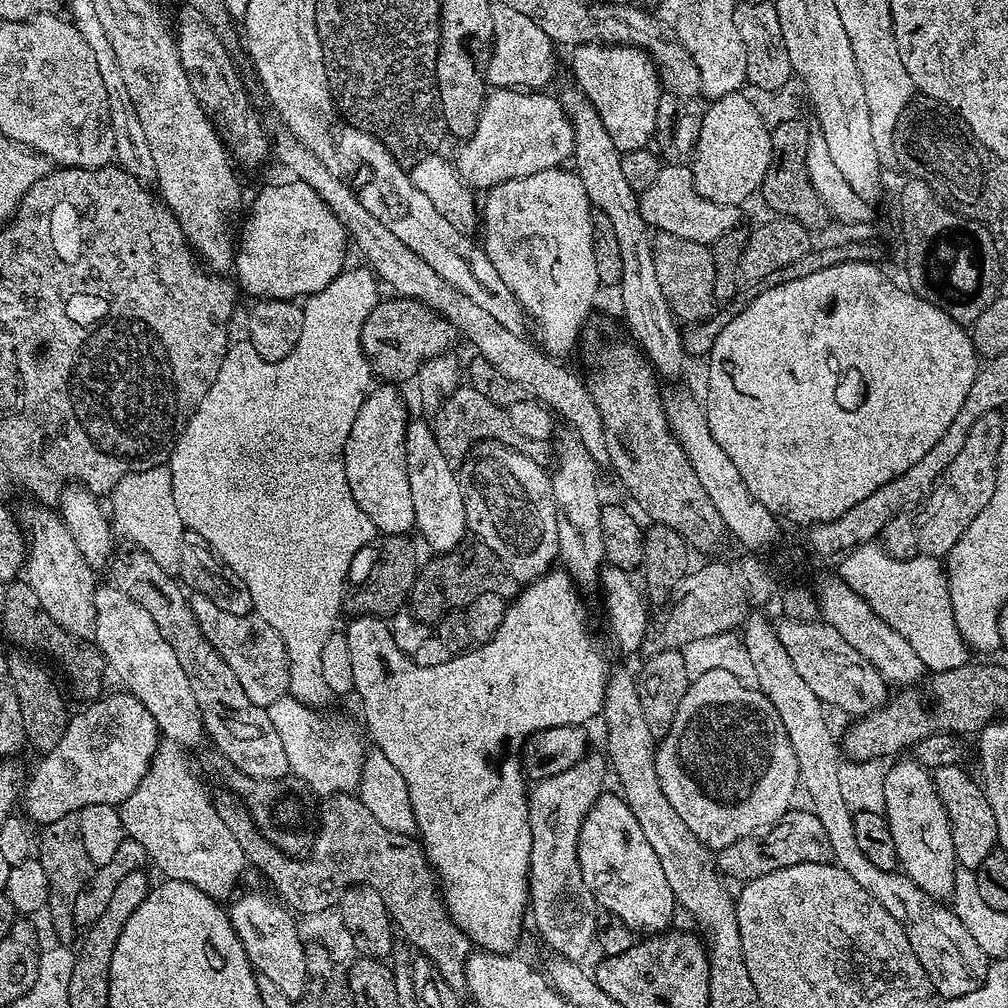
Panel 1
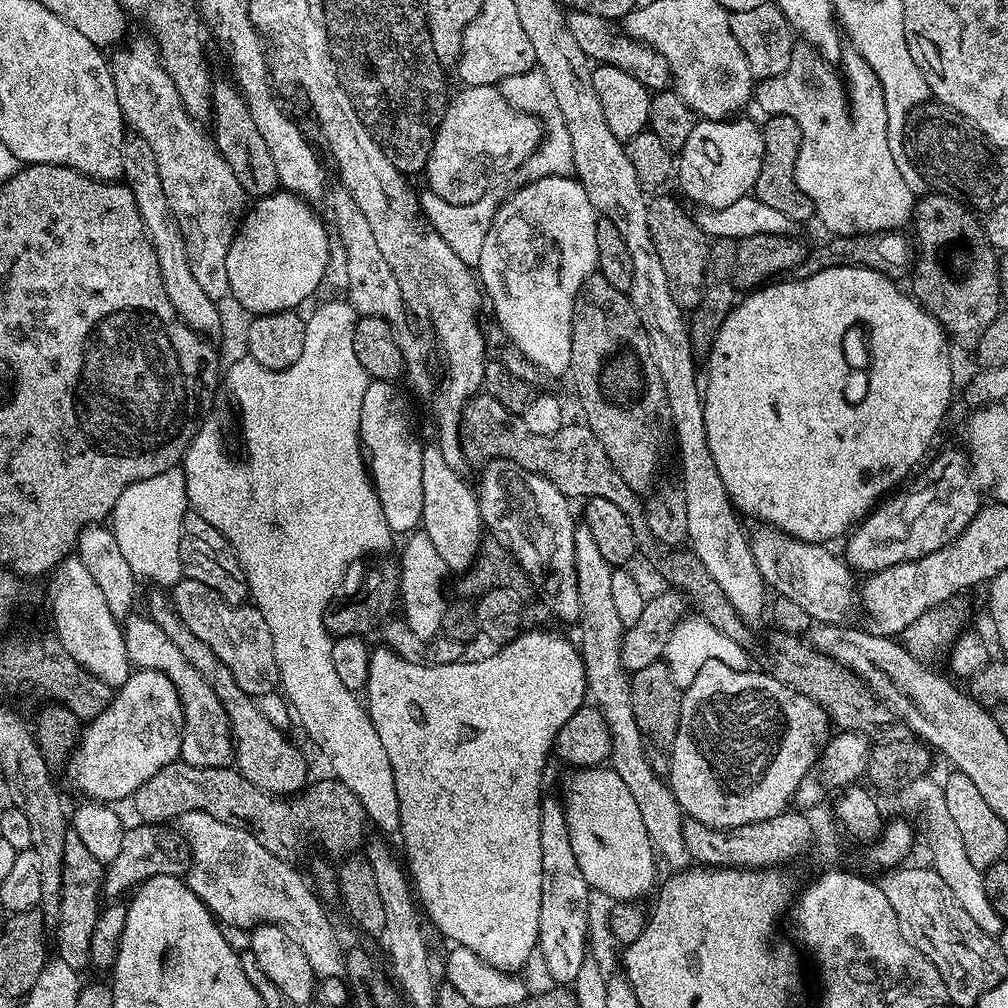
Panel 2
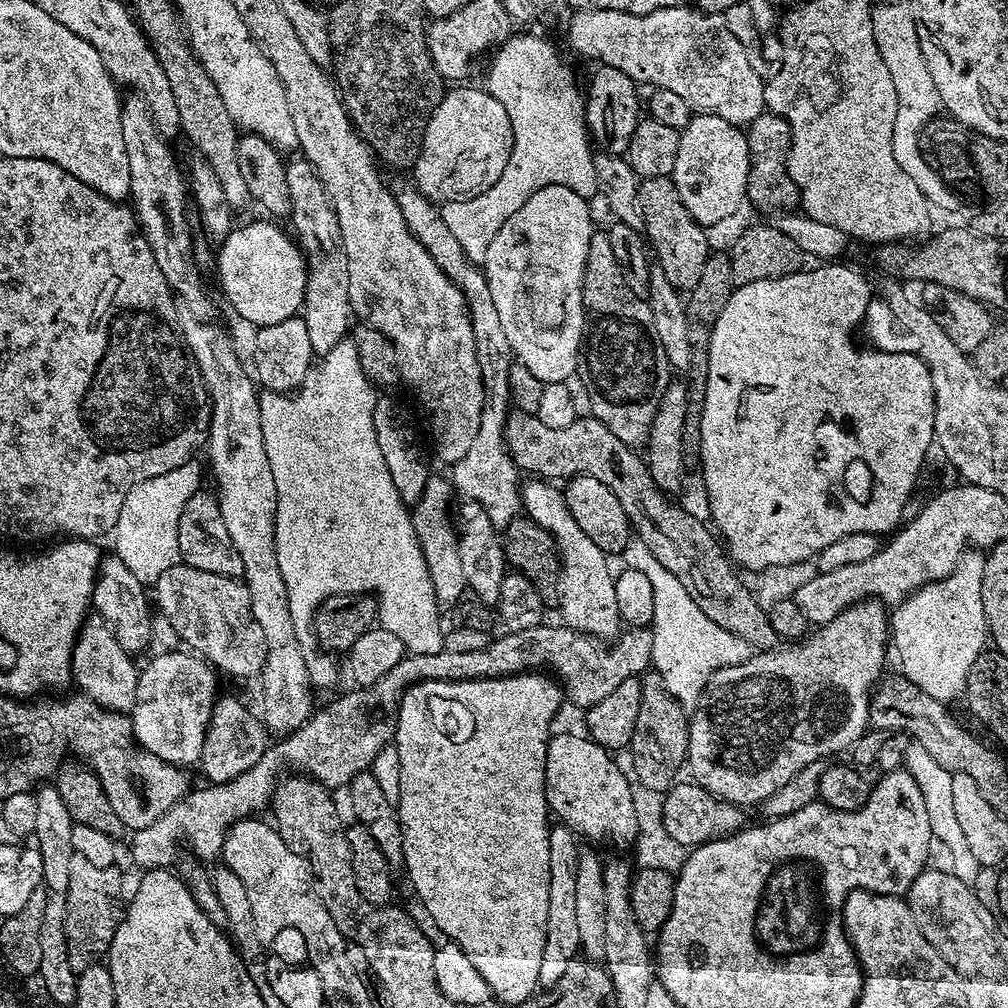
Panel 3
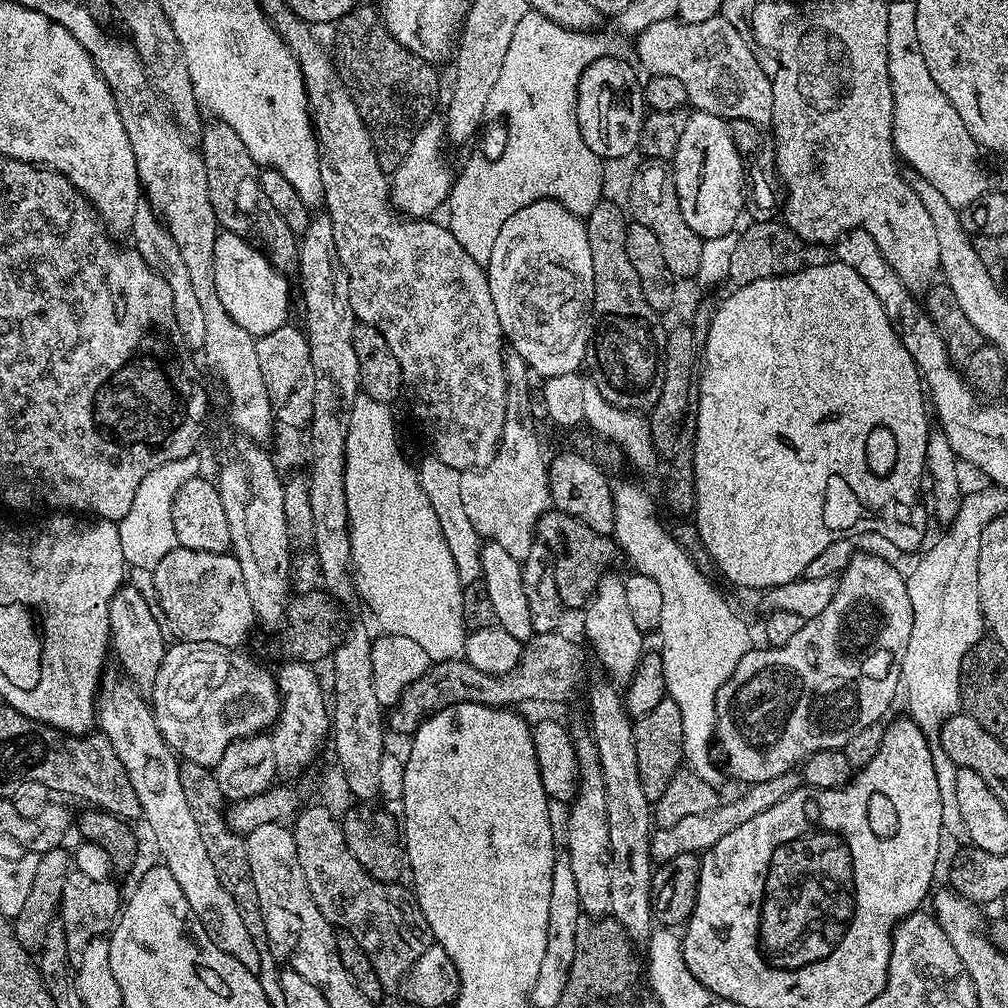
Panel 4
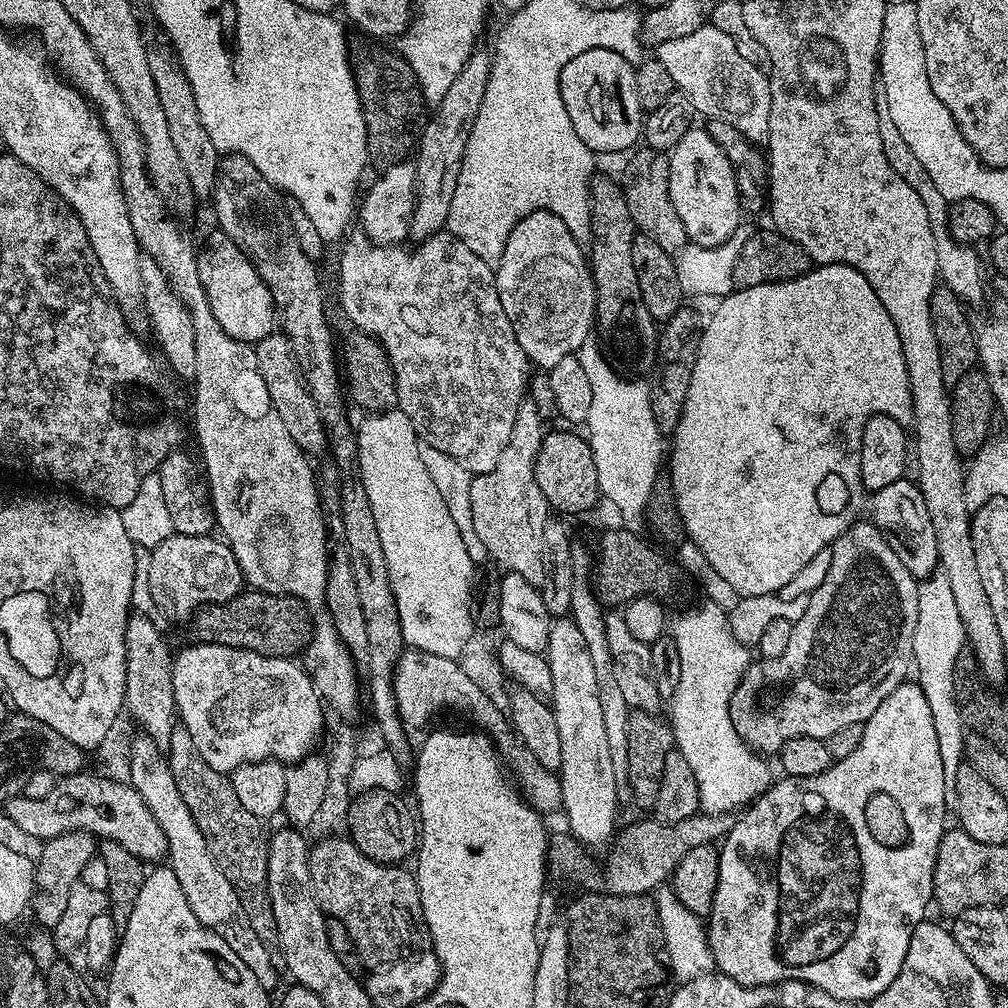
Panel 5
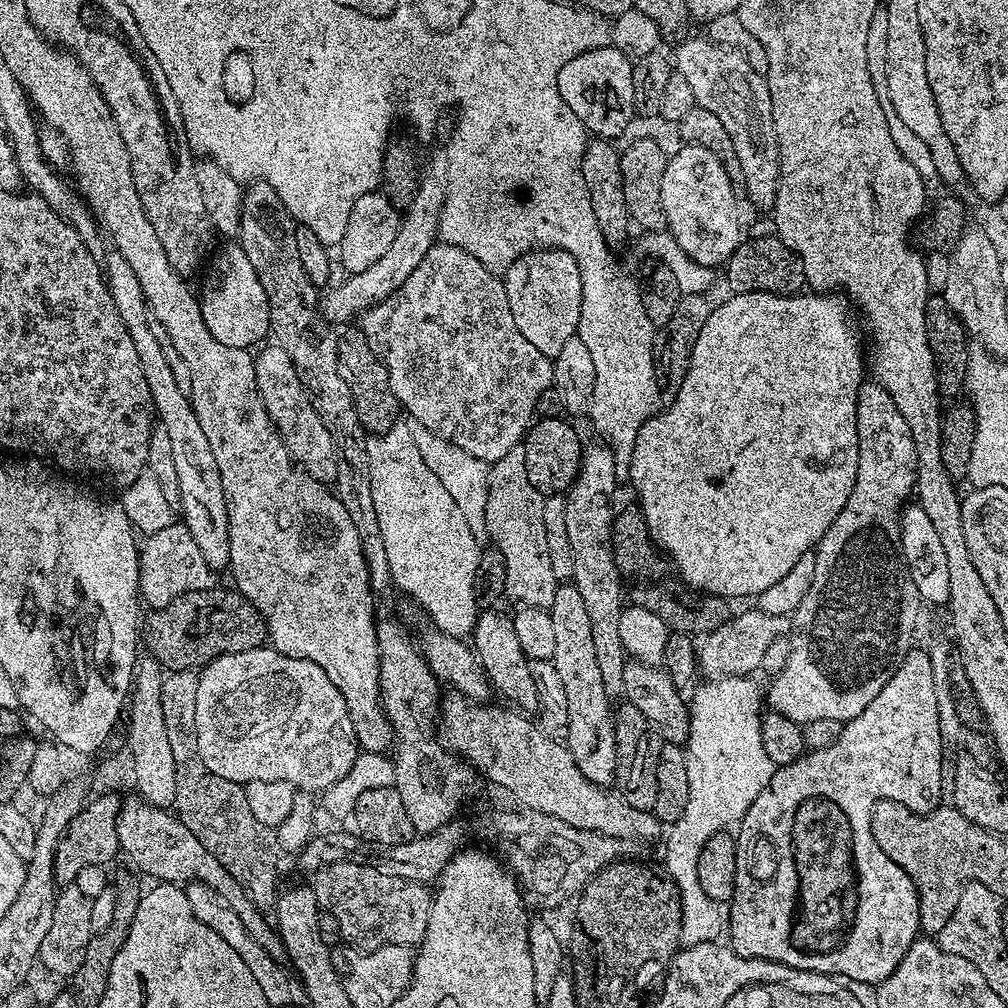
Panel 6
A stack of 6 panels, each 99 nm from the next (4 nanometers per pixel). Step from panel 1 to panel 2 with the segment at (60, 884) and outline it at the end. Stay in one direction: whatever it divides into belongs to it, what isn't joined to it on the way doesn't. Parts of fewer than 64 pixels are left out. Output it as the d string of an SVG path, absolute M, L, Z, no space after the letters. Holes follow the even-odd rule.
M69 830L66 834L65 849L62 857L61 913L58 914L57 924L54 929L54 935L56 935L55 955L62 962L66 962L66 966L77 970L84 970L84 967L87 969L92 963L90 958L90 940L94 938L94 928L100 917L104 870L105 865L100 864L98 858L94 858L94 854L90 854L90 850L86 850L86 845L78 838L78 834L74 834Z

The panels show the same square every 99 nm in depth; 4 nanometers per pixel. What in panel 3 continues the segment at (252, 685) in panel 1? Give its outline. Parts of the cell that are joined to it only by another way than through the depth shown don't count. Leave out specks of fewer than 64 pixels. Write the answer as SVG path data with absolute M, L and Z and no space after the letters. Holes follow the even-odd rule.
M178 562L158 578L154 586L154 604L159 615L161 612L168 619L169 626L189 644L185 645L215 665L221 673L253 678L263 673L266 637L252 613L250 594L243 579L210 574L210 570L198 570Z

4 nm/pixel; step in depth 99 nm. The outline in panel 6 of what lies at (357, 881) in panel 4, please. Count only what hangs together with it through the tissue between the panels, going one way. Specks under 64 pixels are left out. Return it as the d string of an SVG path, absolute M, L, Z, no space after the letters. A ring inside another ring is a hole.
M336 861L311 873L310 887L317 905L334 914L340 935L360 948L419 945L426 934L433 893L423 883L386 874L374 866Z

